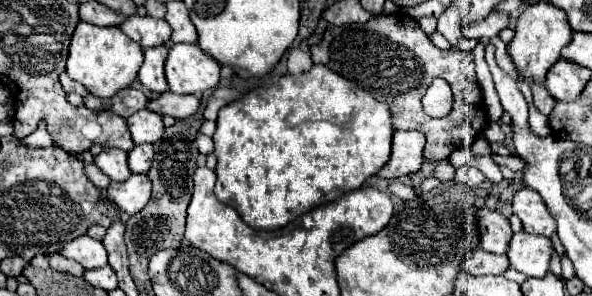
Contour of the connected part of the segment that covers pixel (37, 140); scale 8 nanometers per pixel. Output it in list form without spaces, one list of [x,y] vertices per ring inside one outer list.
[[[37,129],[33,135],[23,137],[19,141],[21,141],[21,145],[29,145],[29,147],[41,147],[41,149],[53,147],[53,141],[51,141],[51,135],[47,133],[47,129]]]

